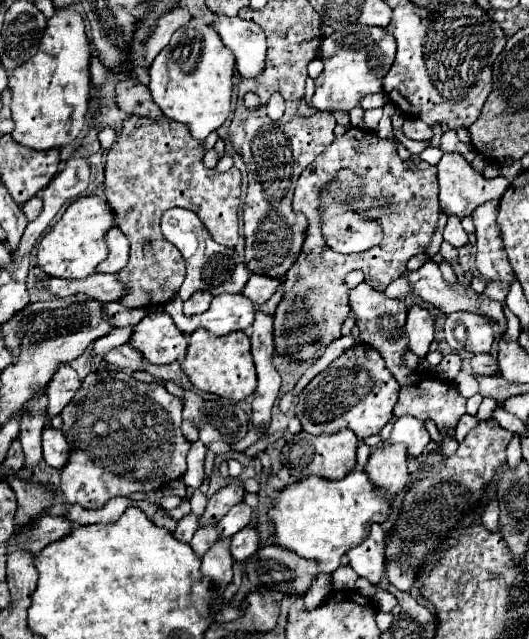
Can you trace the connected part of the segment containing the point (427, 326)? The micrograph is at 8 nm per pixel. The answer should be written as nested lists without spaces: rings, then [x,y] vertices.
[[[412,306],[408,310],[406,334],[408,334],[410,350],[416,356],[424,358],[432,340],[434,340],[434,318],[432,318],[432,314],[422,306]]]

